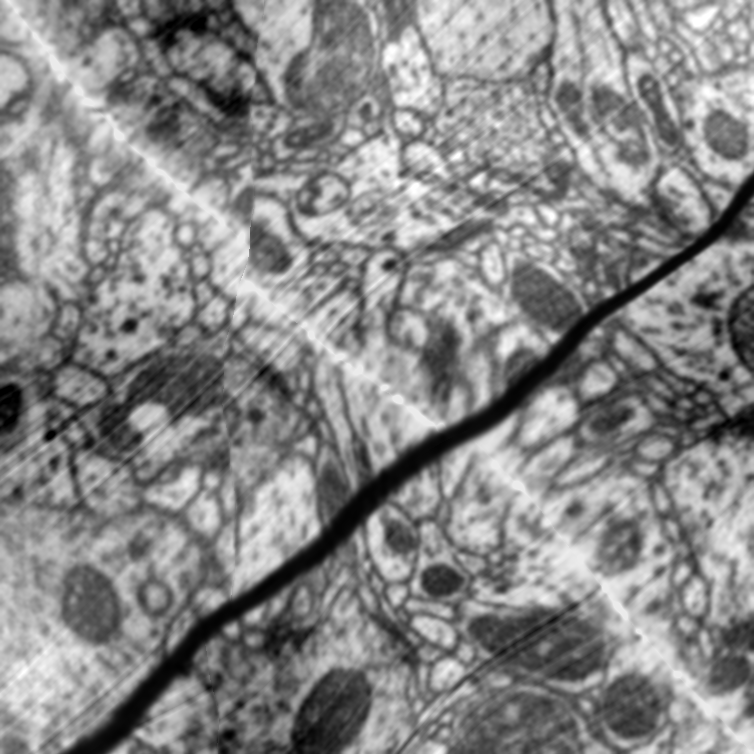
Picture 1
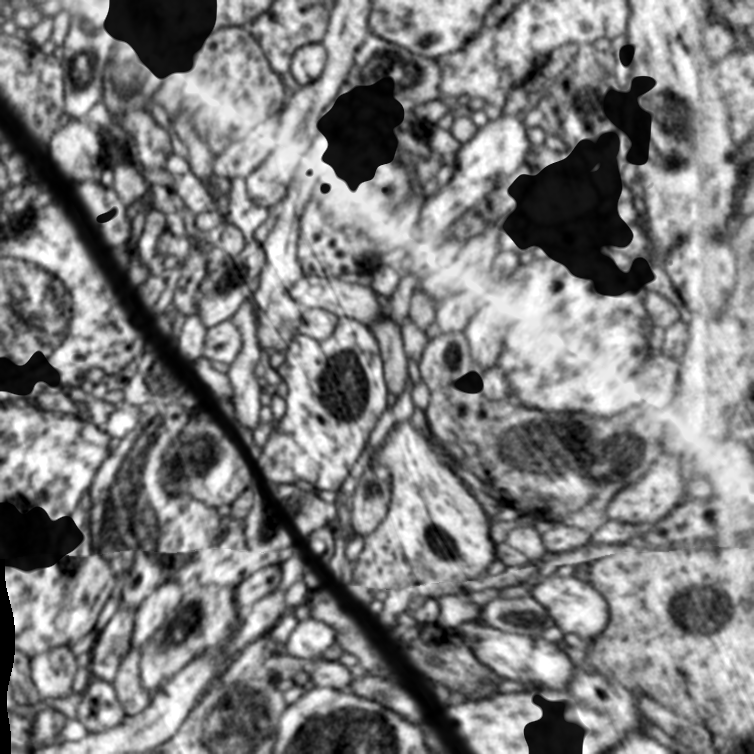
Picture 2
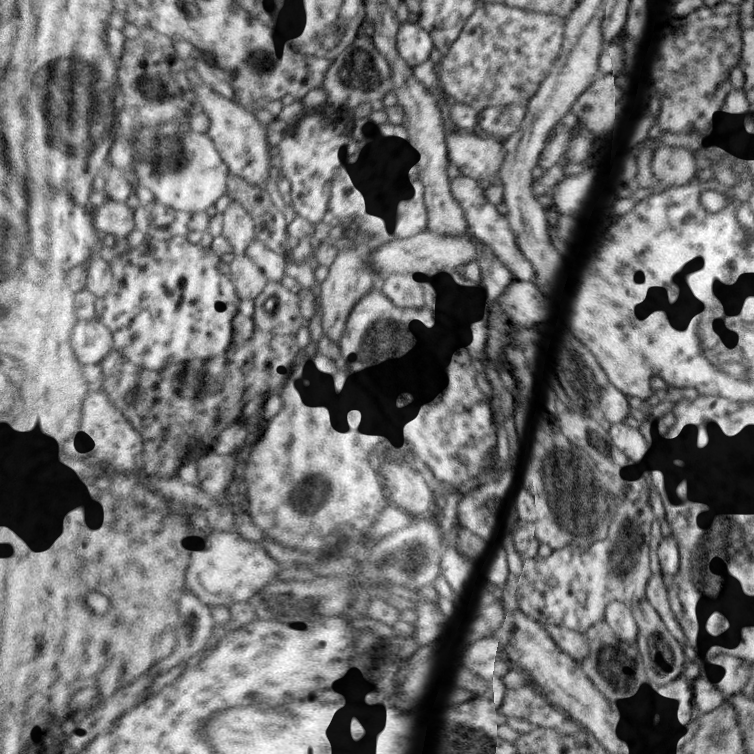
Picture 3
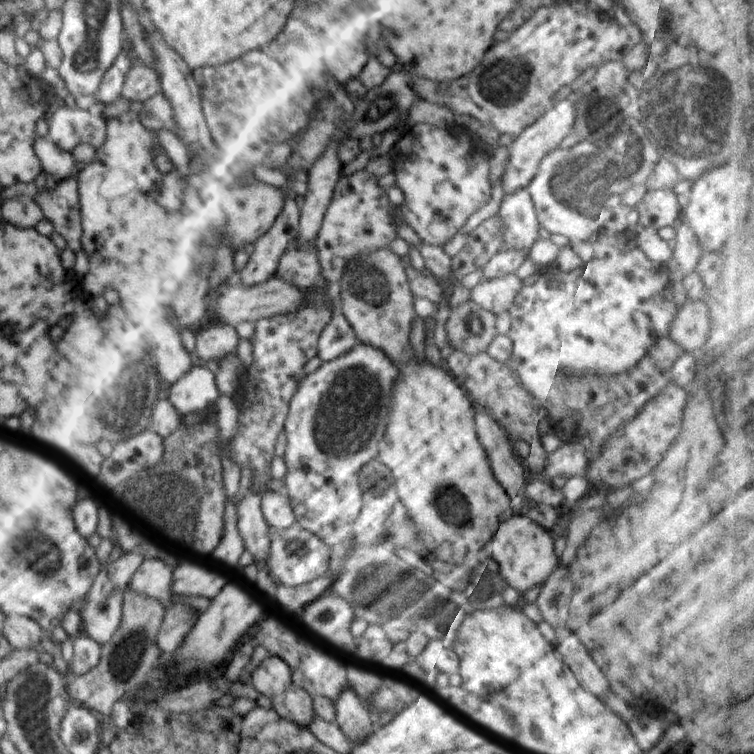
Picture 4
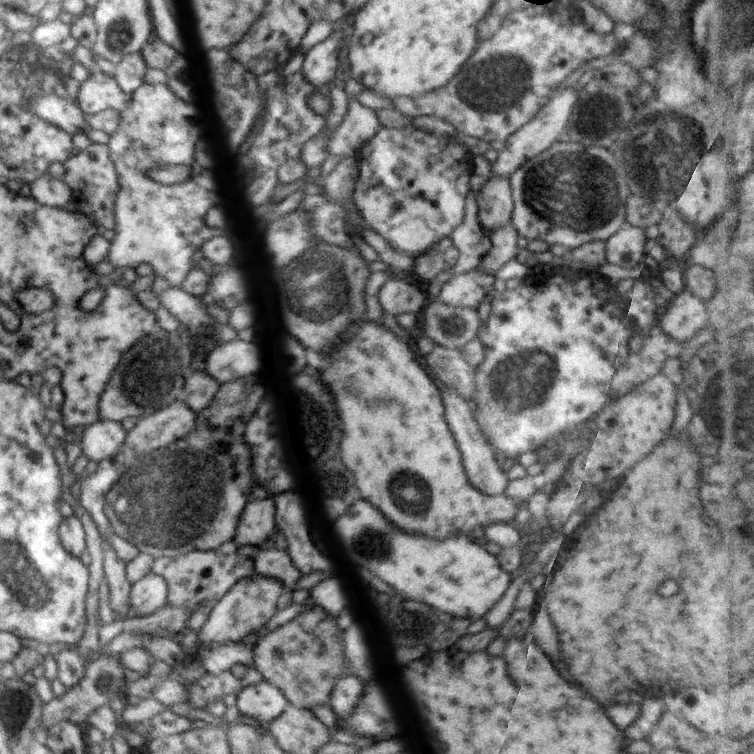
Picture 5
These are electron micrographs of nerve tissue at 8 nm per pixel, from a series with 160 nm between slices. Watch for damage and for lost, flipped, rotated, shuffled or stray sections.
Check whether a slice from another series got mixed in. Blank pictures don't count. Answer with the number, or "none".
none

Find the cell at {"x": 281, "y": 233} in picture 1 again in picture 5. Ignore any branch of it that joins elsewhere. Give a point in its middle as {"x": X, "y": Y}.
{"x": 540, "y": 134}

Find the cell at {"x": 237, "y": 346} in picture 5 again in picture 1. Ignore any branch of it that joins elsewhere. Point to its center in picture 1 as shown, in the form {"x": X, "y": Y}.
{"x": 551, "y": 413}

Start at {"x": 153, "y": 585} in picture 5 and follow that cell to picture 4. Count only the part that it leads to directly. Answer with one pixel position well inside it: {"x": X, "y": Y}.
{"x": 153, "y": 578}

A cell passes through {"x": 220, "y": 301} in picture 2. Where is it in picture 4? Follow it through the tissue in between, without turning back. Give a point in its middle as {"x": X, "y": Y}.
{"x": 262, "y": 264}

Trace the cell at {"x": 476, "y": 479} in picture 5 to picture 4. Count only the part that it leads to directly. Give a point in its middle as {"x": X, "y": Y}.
{"x": 508, "y": 470}

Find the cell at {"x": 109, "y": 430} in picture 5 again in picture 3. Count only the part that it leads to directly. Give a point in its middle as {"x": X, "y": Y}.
{"x": 629, "y": 441}

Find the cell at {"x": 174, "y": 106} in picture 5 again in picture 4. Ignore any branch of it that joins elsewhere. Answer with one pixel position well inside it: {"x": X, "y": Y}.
{"x": 132, "y": 226}

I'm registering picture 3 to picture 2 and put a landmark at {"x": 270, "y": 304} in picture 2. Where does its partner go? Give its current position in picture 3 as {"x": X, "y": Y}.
{"x": 451, "y": 265}

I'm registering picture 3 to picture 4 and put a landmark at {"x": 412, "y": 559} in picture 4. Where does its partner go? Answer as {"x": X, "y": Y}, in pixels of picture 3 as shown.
{"x": 381, "y": 527}

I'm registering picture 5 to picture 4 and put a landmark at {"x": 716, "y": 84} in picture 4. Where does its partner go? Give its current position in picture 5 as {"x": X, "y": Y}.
{"x": 693, "y": 128}

